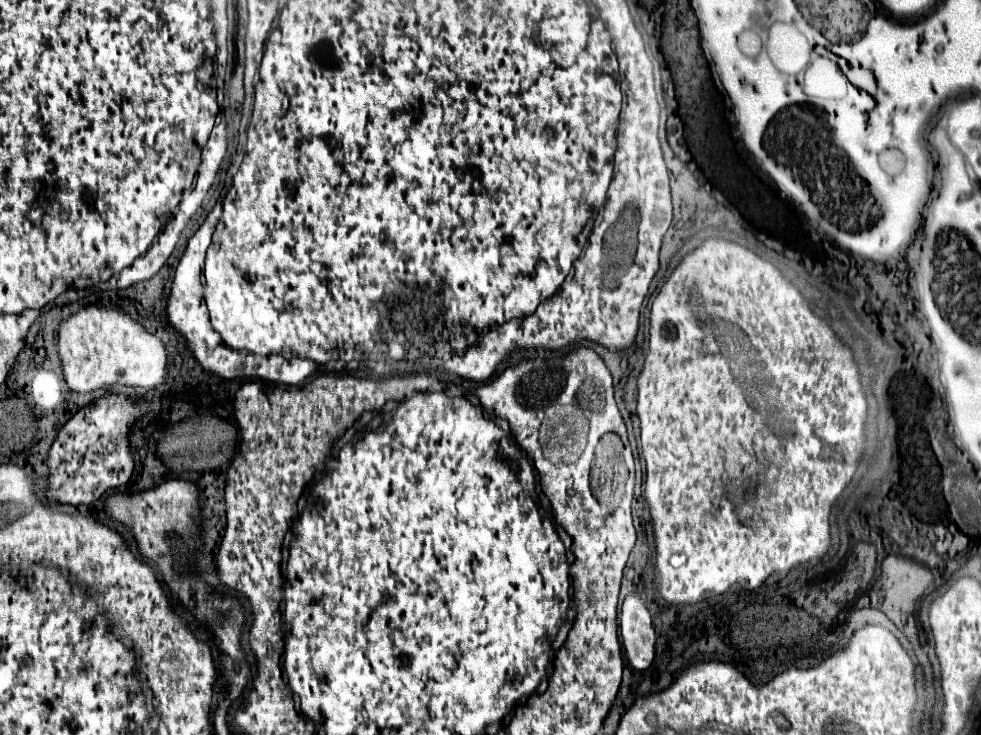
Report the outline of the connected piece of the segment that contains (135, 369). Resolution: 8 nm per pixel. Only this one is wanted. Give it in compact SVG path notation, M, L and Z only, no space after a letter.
M85 306L61 324L59 336L61 340L57 348L63 362L65 380L73 392L109 392L113 384L151 390L165 382L167 352L163 342L119 310Z

